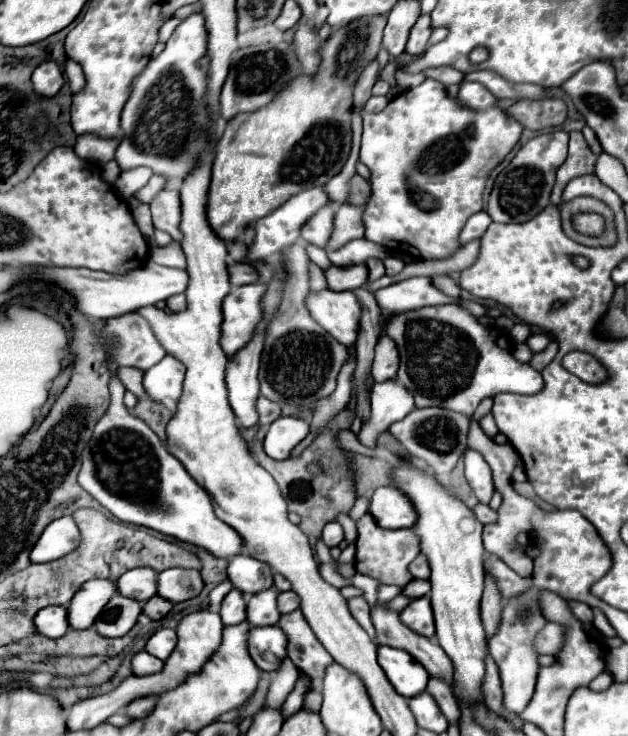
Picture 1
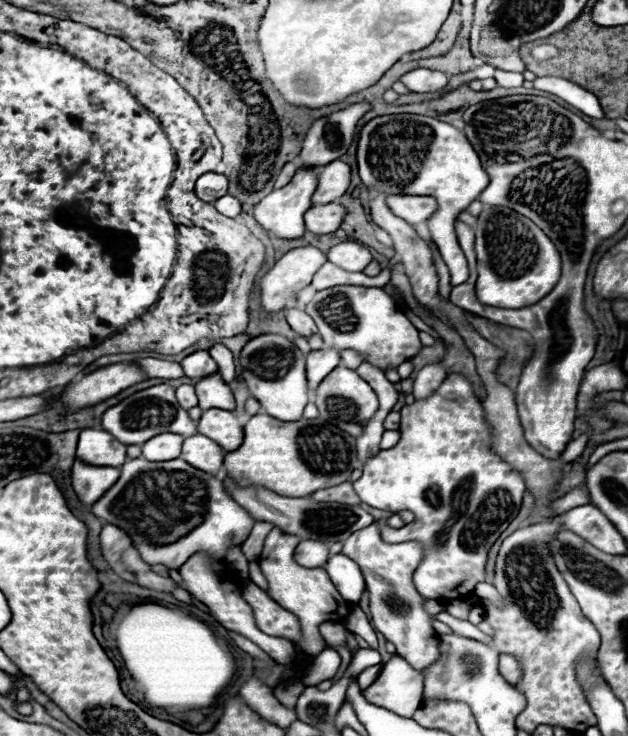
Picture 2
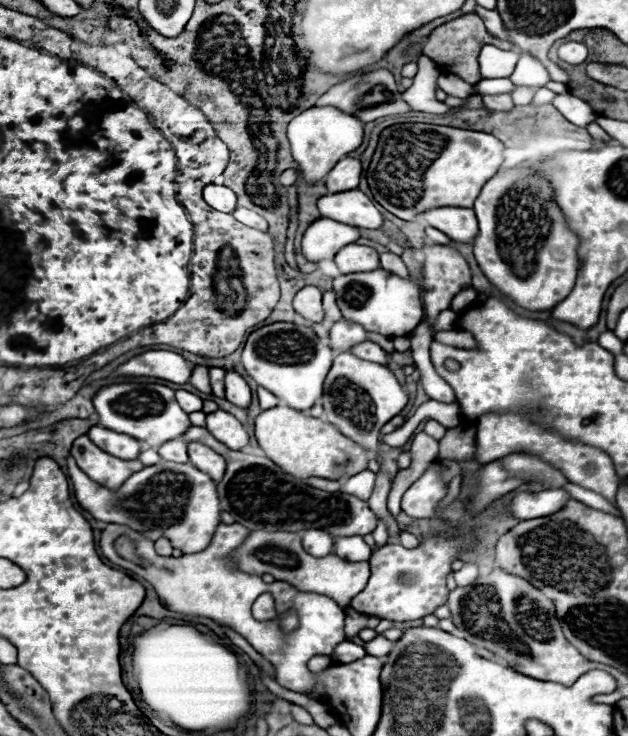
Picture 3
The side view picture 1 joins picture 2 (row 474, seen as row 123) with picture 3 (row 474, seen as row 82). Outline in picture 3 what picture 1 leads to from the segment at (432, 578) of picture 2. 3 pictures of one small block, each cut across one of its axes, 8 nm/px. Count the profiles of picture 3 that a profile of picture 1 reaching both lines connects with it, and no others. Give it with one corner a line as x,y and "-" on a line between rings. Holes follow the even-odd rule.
435,462
413,483
402,496
402,510
413,518
434,518
440,504
446,498
448,487
443,484
-
366,470
366,472
360,472
358,476
352,476
342,486
342,492
348,492
352,496
358,496
360,500
368,500
370,494
372,494
372,488
374,488
374,472

